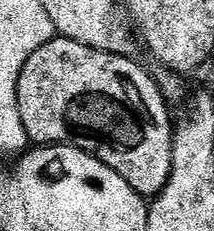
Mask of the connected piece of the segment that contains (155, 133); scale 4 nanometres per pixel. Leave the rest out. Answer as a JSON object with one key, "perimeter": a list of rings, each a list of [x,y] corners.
{"perimeter":[[[55,36],[47,44],[43,44],[43,48],[39,48],[39,52],[35,52],[31,56],[31,60],[27,60],[17,85],[17,99],[19,100],[20,118],[23,120],[24,130],[27,132],[30,143],[36,144],[38,147],[59,145],[74,146],[80,150],[86,150],[91,156],[95,156],[103,164],[107,164],[115,172],[119,172],[119,176],[123,176],[123,180],[127,180],[127,184],[131,184],[131,188],[135,188],[135,192],[139,192],[142,198],[152,200],[163,192],[173,171],[175,122],[169,119],[171,106],[166,102],[156,77],[152,73],[149,75],[143,67],[136,66],[133,61],[132,57],[123,54],[108,54],[102,50],[91,48],[87,44],[79,44],[70,38]]]}

